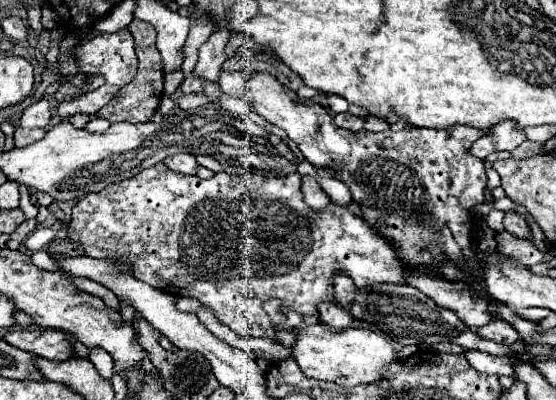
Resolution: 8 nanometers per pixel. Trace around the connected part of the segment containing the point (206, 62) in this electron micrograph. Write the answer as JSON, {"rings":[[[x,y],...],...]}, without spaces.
{"rings":[[[218,29],[210,35],[210,39],[200,47],[200,59],[194,67],[194,73],[200,79],[208,79],[212,83],[218,83],[220,79],[220,67],[226,61],[224,47],[228,43],[228,29]]]}

